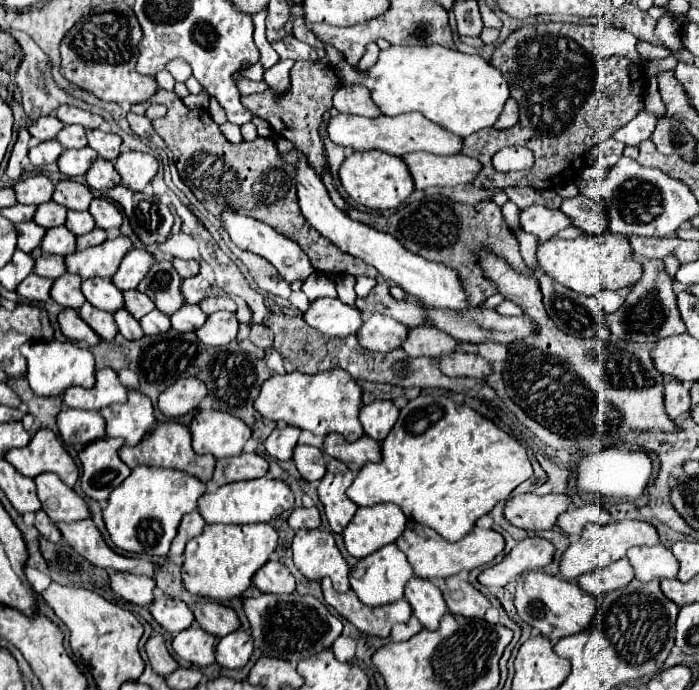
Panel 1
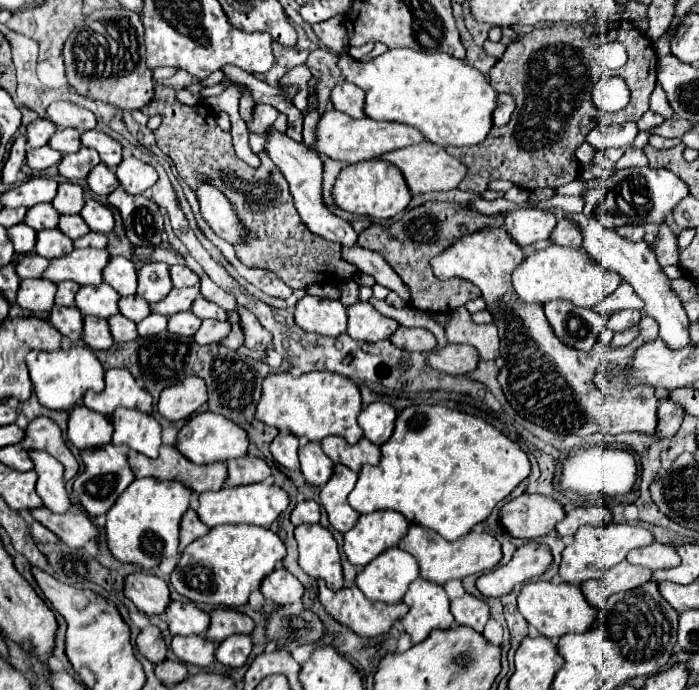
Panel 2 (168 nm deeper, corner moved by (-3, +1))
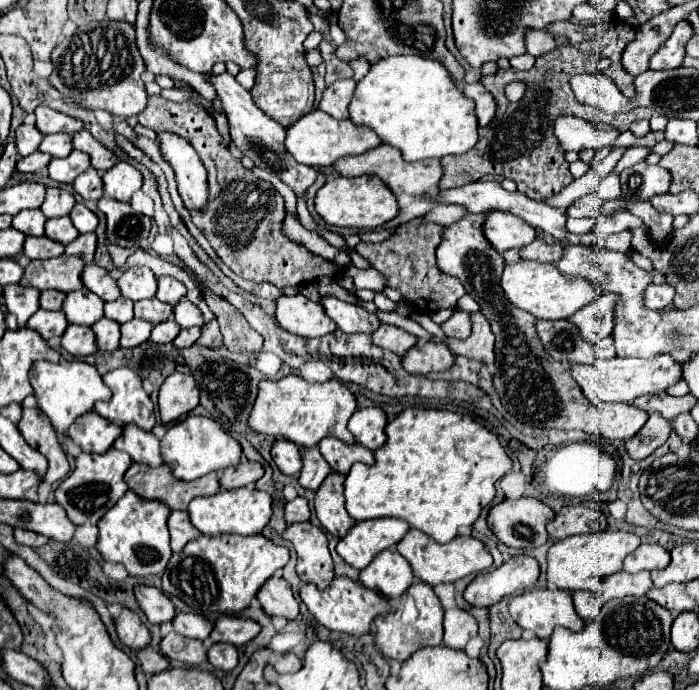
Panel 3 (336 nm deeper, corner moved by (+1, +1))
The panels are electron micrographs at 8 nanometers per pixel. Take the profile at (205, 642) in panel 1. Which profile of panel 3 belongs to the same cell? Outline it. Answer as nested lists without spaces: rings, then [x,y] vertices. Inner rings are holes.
[[[170,632],[162,638],[160,652],[170,660],[178,660],[188,666],[200,666],[206,662],[206,644],[202,640],[188,640],[176,632]]]

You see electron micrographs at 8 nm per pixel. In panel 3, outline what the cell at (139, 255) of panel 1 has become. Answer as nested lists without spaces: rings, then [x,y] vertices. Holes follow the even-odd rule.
[[[96,264],[84,266],[80,278],[82,278],[84,288],[88,288],[96,296],[100,296],[104,302],[112,302],[120,296],[120,290],[116,288],[116,280],[112,280],[110,274]]]

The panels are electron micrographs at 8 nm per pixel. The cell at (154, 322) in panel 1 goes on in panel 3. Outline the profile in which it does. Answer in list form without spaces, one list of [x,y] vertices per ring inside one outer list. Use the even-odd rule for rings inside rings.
[[[130,320],[126,324],[120,326],[120,346],[122,348],[134,348],[134,346],[140,346],[142,342],[148,340],[152,332],[152,324],[148,324],[146,320]]]

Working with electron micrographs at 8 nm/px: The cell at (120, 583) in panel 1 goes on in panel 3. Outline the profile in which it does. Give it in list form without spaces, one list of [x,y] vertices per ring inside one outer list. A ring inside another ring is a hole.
[[[138,586],[134,590],[136,600],[144,612],[144,616],[148,618],[150,624],[164,624],[164,622],[172,622],[176,612],[174,612],[174,604],[156,588],[152,586]]]

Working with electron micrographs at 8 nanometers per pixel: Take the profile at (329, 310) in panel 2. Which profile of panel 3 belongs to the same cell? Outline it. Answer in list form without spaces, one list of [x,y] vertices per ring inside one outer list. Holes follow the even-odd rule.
[[[296,294],[296,296],[280,296],[276,300],[276,322],[280,328],[292,332],[292,334],[298,334],[298,336],[304,336],[304,334],[310,334],[308,338],[320,338],[320,336],[326,336],[330,332],[336,330],[336,324],[326,316],[326,312],[322,310],[322,306],[318,302],[312,302],[308,298],[304,298],[302,294]]]

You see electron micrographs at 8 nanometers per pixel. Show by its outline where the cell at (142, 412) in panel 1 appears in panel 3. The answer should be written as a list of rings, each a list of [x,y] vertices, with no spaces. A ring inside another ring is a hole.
[[[134,424],[124,426],[124,432],[114,442],[114,448],[128,452],[130,458],[138,464],[148,464],[152,468],[158,468],[162,464],[160,440],[152,432],[144,432]]]

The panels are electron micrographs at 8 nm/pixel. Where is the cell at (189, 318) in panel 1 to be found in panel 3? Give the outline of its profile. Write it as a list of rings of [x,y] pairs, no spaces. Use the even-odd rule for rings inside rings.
[[[166,320],[164,324],[156,324],[154,328],[152,328],[152,334],[150,334],[150,342],[154,342],[154,344],[166,344],[166,342],[172,342],[176,336],[178,336],[178,328],[176,328],[176,324],[172,324],[172,320]]]

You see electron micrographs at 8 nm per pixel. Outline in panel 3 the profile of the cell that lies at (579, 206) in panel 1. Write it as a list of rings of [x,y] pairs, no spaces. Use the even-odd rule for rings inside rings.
[[[534,240],[532,244],[520,248],[520,260],[536,260],[536,262],[556,262],[564,246],[546,246],[542,240]]]

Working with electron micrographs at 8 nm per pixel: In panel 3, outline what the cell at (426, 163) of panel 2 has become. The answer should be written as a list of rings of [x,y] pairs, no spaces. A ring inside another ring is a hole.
[[[380,144],[364,154],[356,154],[356,156],[346,156],[342,160],[334,162],[334,168],[340,176],[378,176],[394,194],[412,194],[412,196],[424,196],[428,194],[428,190],[436,188],[440,182],[440,160],[420,160],[416,164],[404,164],[404,160],[400,160],[400,152],[396,152],[396,148],[388,148],[388,144]]]

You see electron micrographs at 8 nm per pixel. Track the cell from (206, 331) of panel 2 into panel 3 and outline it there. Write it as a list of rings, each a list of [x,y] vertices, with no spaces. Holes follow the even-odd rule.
[[[186,328],[186,330],[182,330],[176,338],[174,338],[174,346],[176,348],[188,348],[188,346],[192,346],[196,340],[200,338],[200,328]]]

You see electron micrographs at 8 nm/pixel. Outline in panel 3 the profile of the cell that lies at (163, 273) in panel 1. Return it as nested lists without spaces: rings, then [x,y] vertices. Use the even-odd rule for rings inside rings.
[[[128,268],[122,272],[116,280],[120,288],[120,296],[136,302],[136,300],[146,300],[156,294],[156,278],[150,268]]]

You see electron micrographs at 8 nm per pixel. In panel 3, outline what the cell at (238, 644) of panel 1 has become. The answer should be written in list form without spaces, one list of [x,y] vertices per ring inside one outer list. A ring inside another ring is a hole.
[[[212,644],[208,648],[208,662],[216,670],[230,672],[238,664],[238,650],[232,644]]]

